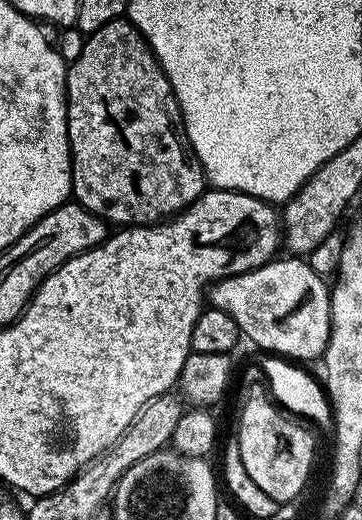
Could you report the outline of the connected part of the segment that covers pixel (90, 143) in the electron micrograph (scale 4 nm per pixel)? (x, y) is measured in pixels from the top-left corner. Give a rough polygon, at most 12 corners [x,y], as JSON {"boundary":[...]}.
{"boundary":[[129,19],[66,69],[73,199],[157,224],[207,191]]}

